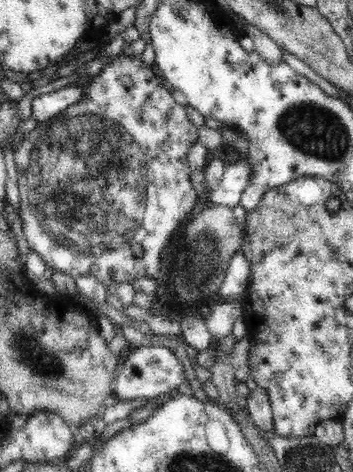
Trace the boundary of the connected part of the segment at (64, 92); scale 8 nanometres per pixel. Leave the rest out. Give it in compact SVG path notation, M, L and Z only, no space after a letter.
M70 85L59 90L43 93L31 102L32 116L36 118L39 125L44 125L46 120L53 119L62 111L78 104L83 96L83 87Z

